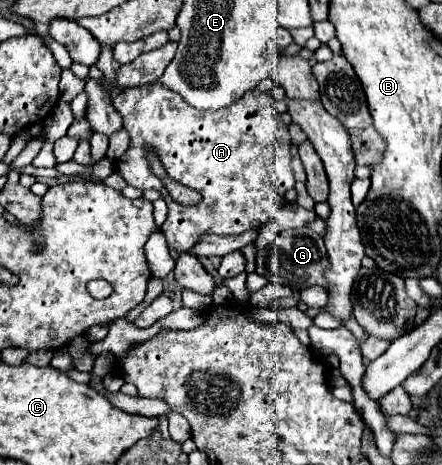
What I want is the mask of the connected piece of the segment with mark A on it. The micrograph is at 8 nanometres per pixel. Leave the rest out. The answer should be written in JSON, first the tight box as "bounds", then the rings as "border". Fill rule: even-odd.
{"bounds":[112,84,296,252],"border":[[[150,84],[142,88],[130,88],[112,98],[114,108],[122,114],[124,128],[130,136],[130,148],[126,154],[116,162],[118,172],[124,176],[124,180],[130,186],[136,186],[140,190],[154,188],[160,190],[166,204],[168,204],[168,218],[162,224],[160,232],[166,236],[166,242],[170,248],[178,252],[190,252],[202,234],[218,234],[218,236],[230,236],[230,234],[242,234],[250,228],[262,226],[270,222],[280,206],[284,206],[284,194],[294,188],[296,180],[290,170],[290,136],[288,128],[276,118],[272,112],[274,100],[270,94],[256,90],[250,90],[244,94],[238,102],[232,102],[226,108],[220,110],[196,110],[192,108],[180,94],[174,94],[174,90],[162,86],[162,84]],[[148,148],[154,150],[154,154],[160,158],[166,174],[200,192],[200,202],[194,206],[178,204],[170,198],[168,190],[164,188],[164,182],[152,172],[148,162]]]}

